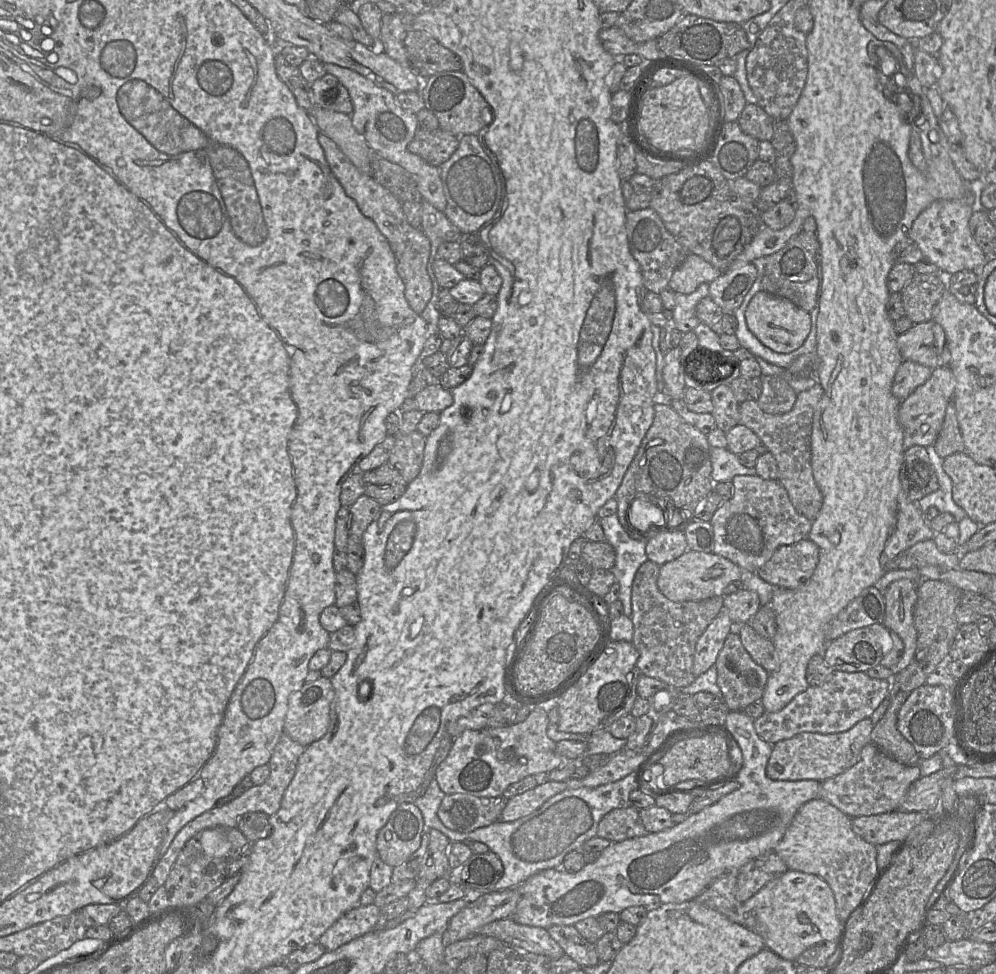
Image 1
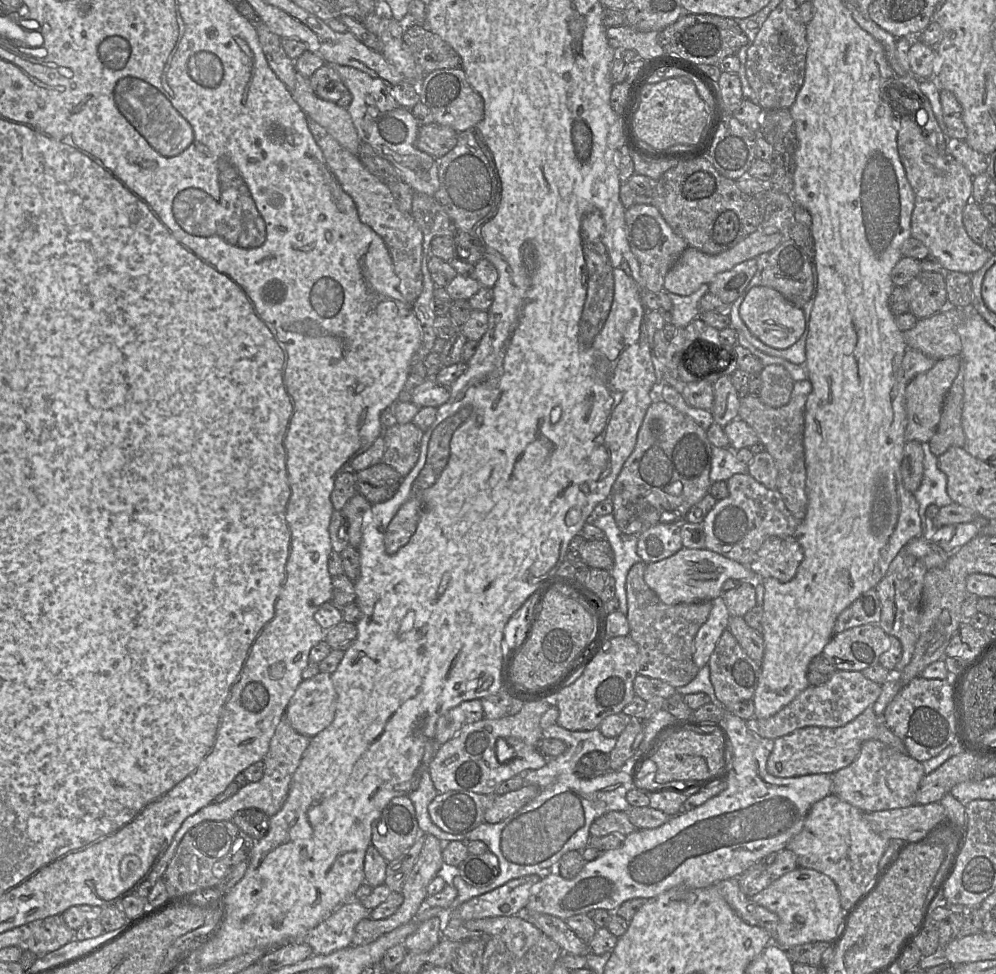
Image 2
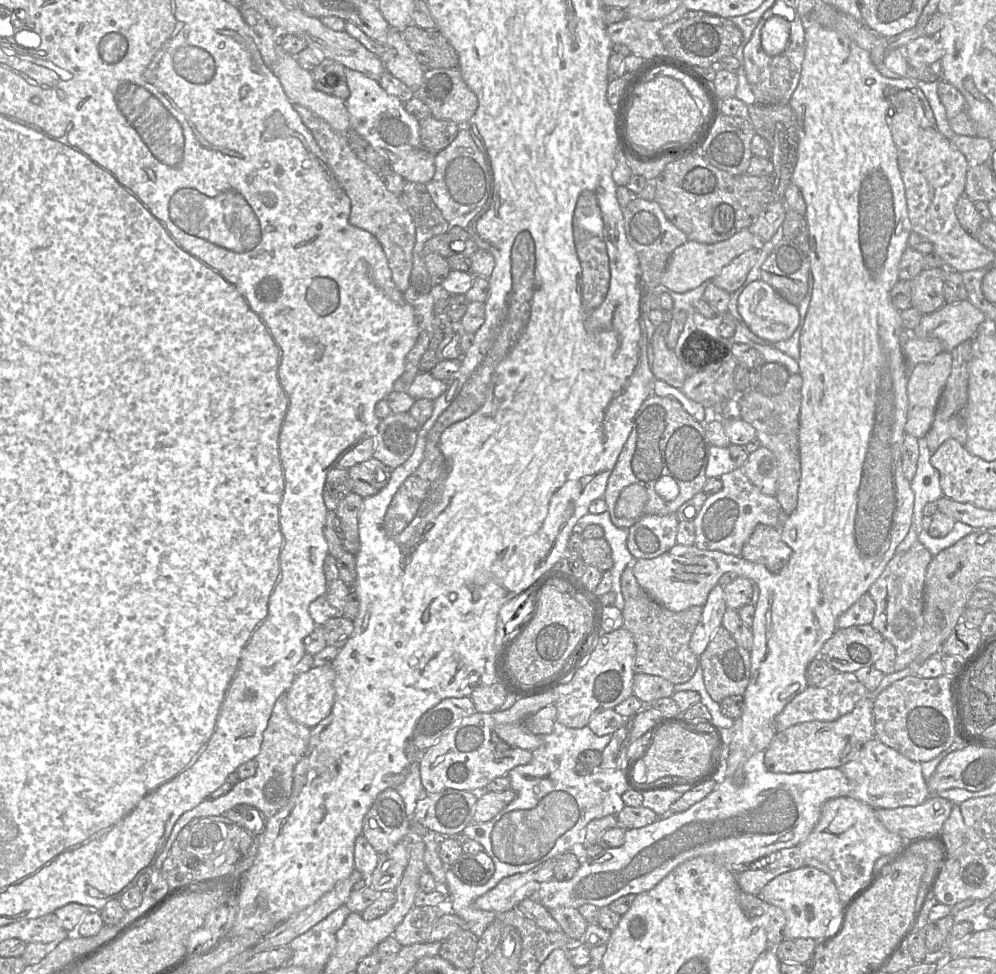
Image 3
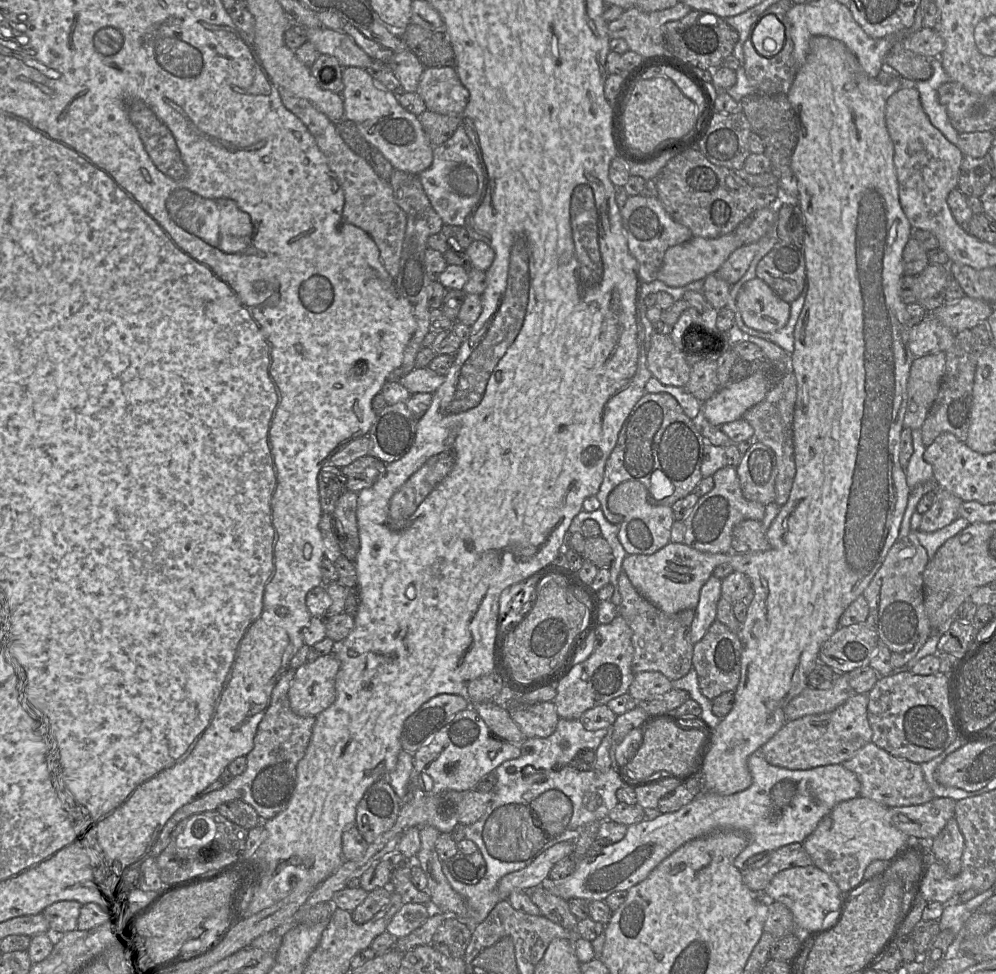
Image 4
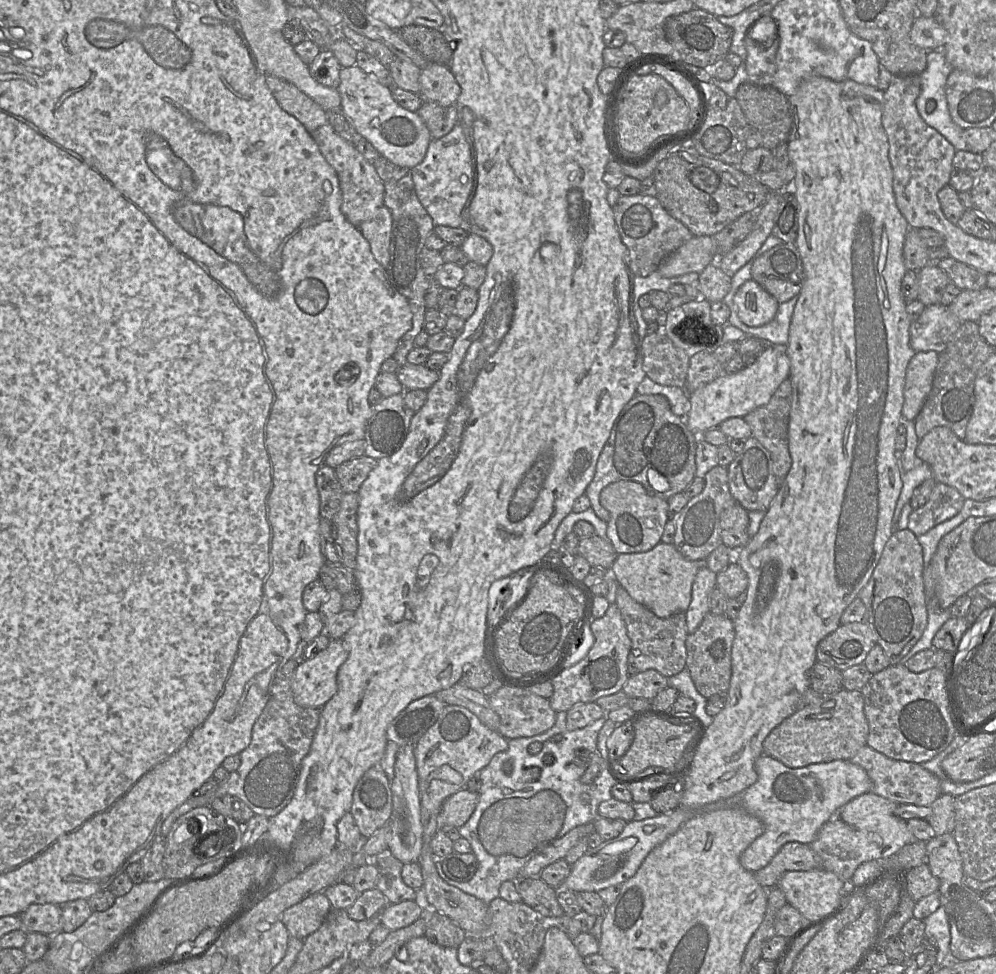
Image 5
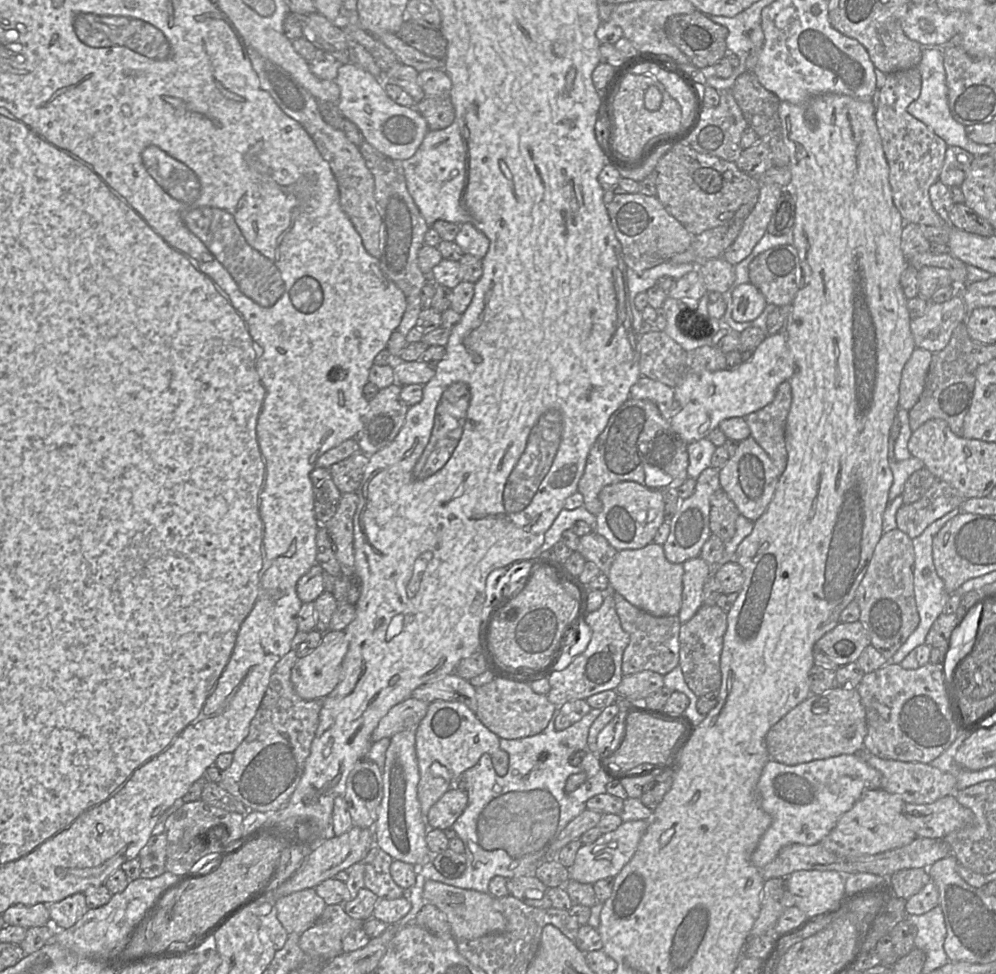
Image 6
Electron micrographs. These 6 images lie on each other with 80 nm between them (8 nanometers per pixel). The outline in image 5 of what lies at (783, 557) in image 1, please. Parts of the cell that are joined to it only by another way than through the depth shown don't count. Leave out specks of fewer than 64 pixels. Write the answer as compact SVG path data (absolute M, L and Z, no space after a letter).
M739 503L726 508L720 516L720 535L727 547L744 547L751 537L748 533L748 511Z

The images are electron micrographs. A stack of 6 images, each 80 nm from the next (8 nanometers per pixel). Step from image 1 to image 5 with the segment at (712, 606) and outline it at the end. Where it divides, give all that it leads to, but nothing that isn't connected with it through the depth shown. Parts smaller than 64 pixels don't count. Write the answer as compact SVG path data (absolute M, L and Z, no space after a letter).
M618 585L616 591L616 605L622 615L627 634L632 643L627 659L629 676L648 669L654 669L667 678L678 674L686 668L686 638L688 631L685 612L668 618L660 618L635 601L620 585Z

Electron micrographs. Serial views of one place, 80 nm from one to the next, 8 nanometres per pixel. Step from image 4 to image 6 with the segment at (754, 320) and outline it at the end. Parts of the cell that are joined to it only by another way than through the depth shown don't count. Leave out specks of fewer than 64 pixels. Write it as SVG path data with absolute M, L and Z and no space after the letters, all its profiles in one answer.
M750 282L739 285L734 290L732 298L732 318L736 322L753 321L767 307L763 294Z

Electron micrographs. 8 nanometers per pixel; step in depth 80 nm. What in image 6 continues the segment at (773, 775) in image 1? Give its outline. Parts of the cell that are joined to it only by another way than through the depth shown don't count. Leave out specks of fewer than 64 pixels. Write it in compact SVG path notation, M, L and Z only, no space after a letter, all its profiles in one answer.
M836 687L823 694L811 694L774 724L765 740L771 759L796 765L855 754L863 748L866 734L866 713L857 689Z

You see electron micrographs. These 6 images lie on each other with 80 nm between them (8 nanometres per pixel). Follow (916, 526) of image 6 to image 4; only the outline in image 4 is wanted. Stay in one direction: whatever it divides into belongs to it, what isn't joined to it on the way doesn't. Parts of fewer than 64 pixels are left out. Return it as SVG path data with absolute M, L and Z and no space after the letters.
M938 487L933 490L935 499L931 508L922 514L918 530L935 532L951 524L960 517L959 509L963 500L953 493Z

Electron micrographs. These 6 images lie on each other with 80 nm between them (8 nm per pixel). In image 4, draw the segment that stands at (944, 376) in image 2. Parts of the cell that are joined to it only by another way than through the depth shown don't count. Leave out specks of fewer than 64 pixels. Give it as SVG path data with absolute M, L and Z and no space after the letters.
M937 352L914 359L908 379L904 427L921 429L936 399L946 366L946 353Z

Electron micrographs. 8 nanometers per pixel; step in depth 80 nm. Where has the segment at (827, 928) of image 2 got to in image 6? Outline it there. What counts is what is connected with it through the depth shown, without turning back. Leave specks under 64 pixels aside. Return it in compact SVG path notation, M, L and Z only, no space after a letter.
M800 870L788 875L791 904L813 921L833 911L845 895L845 875L835 870Z

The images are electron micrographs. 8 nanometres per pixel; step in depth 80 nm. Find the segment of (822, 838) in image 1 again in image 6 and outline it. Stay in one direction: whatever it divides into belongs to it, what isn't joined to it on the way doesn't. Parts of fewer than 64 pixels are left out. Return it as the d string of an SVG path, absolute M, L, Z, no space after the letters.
M885 790L867 791L819 843L840 857L878 854L908 845L917 835L903 813L905 804L899 795Z

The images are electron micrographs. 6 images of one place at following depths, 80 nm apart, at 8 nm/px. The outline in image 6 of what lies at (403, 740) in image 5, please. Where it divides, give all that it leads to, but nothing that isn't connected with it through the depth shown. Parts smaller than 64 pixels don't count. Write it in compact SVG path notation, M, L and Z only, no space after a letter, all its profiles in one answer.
M412 697L396 704L379 721L372 733L372 741L390 739L393 735L405 730L416 731L427 713L429 704Z

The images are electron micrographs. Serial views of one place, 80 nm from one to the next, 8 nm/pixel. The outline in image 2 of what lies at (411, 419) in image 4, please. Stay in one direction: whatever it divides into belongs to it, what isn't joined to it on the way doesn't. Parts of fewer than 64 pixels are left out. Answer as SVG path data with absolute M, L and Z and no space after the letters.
M413 422L385 428L382 437L385 451L382 462L395 469L403 478L414 468L419 458L423 431Z

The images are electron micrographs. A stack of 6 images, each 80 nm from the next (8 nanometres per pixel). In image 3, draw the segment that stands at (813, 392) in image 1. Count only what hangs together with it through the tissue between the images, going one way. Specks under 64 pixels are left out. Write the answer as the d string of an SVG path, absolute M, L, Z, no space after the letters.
M792 374L781 393L777 395L766 396L759 390L740 392L739 417L755 428L756 438L761 445L768 448L777 458L778 480L776 498L786 516L793 513L797 507L798 489L801 479L798 434L802 382L800 374Z

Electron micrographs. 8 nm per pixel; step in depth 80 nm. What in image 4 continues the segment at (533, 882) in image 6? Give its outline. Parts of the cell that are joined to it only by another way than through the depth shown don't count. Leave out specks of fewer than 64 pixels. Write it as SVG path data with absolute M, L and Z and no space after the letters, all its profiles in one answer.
M541 884L525 892L544 917L568 930L577 930L578 919L570 911L567 900L549 893Z

